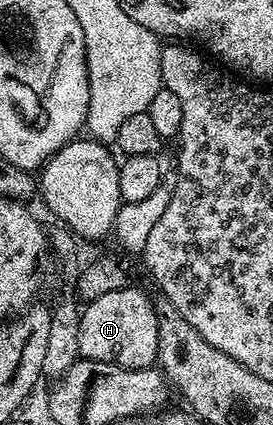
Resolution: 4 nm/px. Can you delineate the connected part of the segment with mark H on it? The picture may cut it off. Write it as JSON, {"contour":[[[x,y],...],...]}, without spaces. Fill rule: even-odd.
{"contour":[[[127,285],[112,293],[104,293],[104,297],[89,300],[81,308],[78,354],[83,359],[115,363],[128,369],[153,368],[158,357],[158,315],[154,311],[154,299],[140,288]]]}

